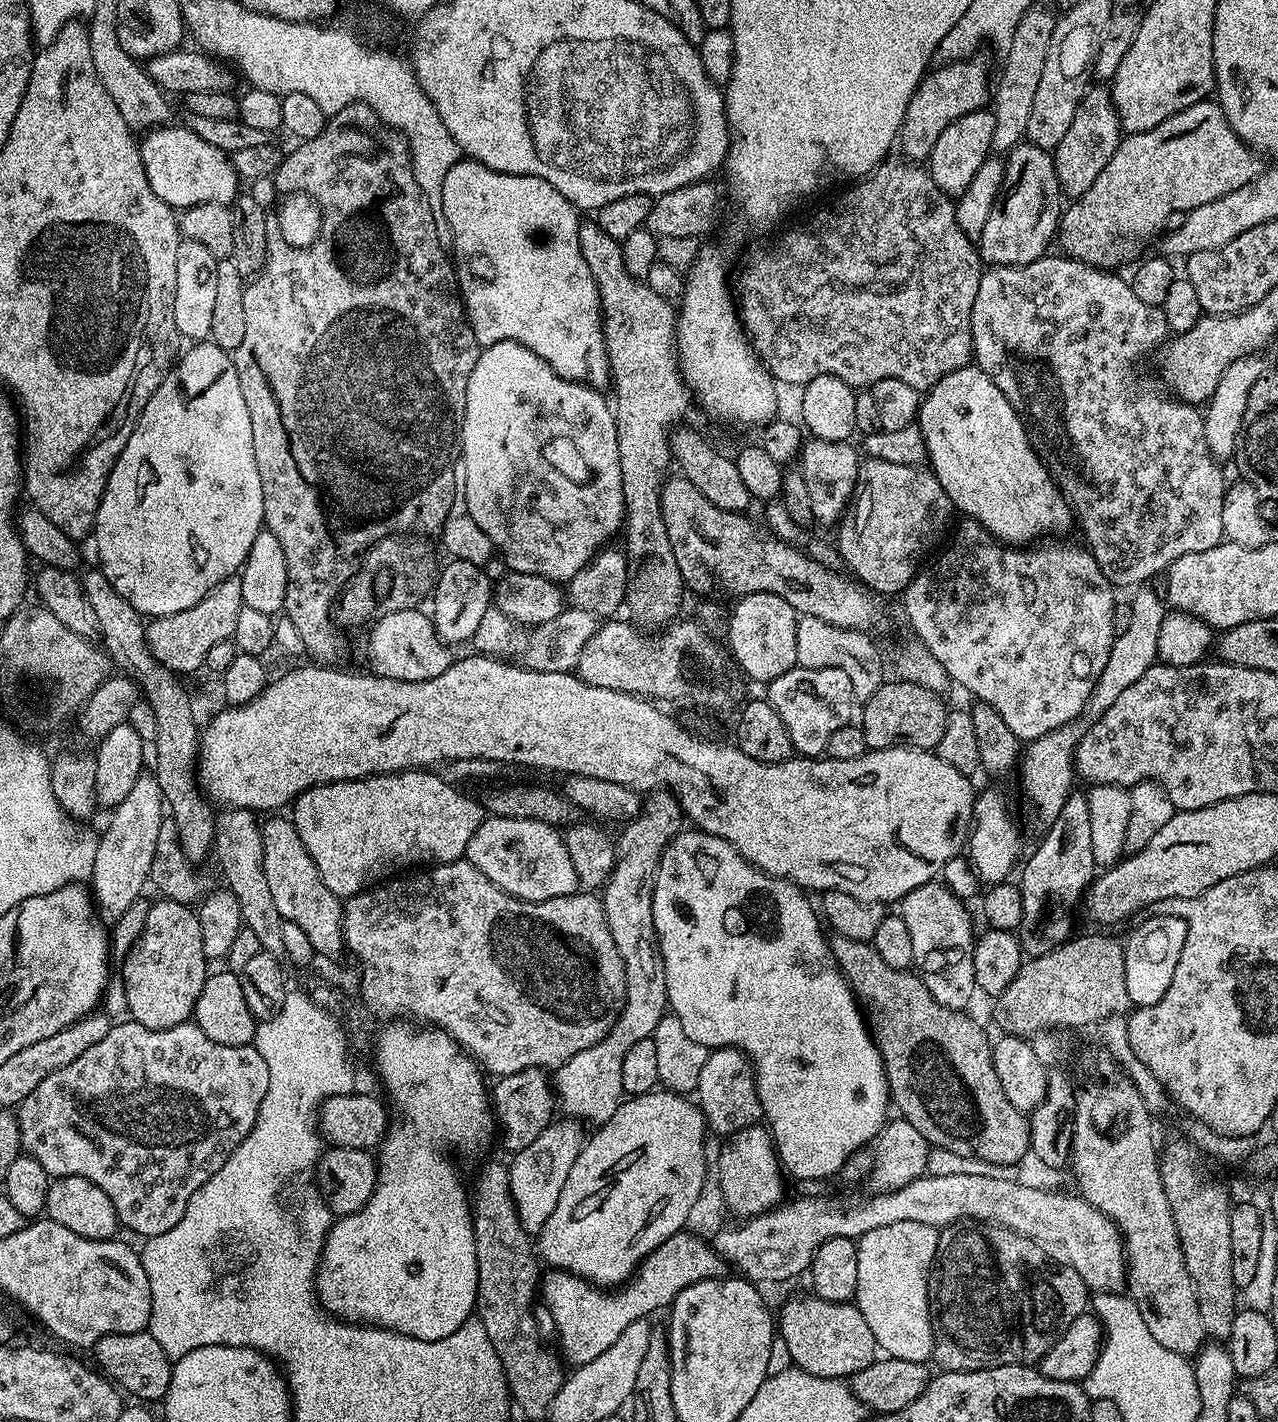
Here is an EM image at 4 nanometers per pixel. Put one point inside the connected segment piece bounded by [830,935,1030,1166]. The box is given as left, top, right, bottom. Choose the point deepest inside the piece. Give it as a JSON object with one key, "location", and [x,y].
{"location":[939,1067]}

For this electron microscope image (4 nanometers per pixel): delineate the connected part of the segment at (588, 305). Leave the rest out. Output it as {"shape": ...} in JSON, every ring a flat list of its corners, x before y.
{"shape":[[461,158,455,166,446,174,446,178,440,187,439,211,444,211,442,220,452,227,452,246,450,252,454,257,456,280,460,287,460,295,463,297,464,311,468,314,468,320,474,330,474,338,481,346,497,344,503,340,513,340,538,354,550,365,556,373,567,380,577,380,580,384,587,384,589,388,604,390,609,387,610,373,608,371,608,355,604,345,604,325,600,315,600,295,598,286,594,282,594,274,590,274,590,266,586,266,586,258,582,258,582,250,578,246,578,230,582,220,578,218,577,209,550,182,533,176,515,176,505,172,490,170,485,164,479,164,477,160]]}

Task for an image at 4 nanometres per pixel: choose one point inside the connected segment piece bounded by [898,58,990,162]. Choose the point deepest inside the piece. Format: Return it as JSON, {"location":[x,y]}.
{"location":[959,87]}

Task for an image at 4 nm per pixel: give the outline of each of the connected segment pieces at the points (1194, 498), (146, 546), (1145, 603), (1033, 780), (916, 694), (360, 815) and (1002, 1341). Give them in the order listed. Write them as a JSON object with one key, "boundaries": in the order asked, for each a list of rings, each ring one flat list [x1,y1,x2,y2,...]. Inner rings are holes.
{"boundaries":[[[1045,254,1040,256,1034,262,1029,264,1019,264,1018,266,988,266,980,273,980,281,978,282,978,294,974,294,974,310,972,311,971,326,972,326,972,354,974,357,975,367,981,368,987,376,991,376,994,386,998,386,998,390,1002,390,1002,394,1006,394,1006,398,1010,402,1010,406,1014,406,1014,410,1024,422,1025,428,1028,429,1028,436,1032,440,1032,448,1043,460,1044,465,1048,467,1048,473,1052,476,1052,480,1060,487,1060,491,1064,493,1068,504,1071,506,1074,513,1075,523,1080,524,1080,532,1084,535,1083,543,1086,545,1092,557,1098,562,1098,566,1102,570,1102,574,1106,574,1106,578,1113,586,1120,584,1140,584,1143,580,1151,578,1155,572,1163,573,1172,561,1182,558,1182,554,1194,554,1198,550,1210,550,1214,546,1218,546,1224,540,1224,531,1222,530,1222,498,1224,497,1224,489,1226,487,1226,479,1220,473,1221,465,1210,454,1210,450,1206,446,1206,438,1204,437,1204,417,1199,407,1185,404,1183,400,1173,398,1167,391,1160,392,1161,385,1151,380,1148,376,1140,376,1140,372,1136,367,1144,360,1144,355,1151,348,1156,348,1160,344,1160,340,1167,341,1170,333,1168,331,1168,323,1166,322,1166,314,1163,307,1155,308,1146,302,1142,302,1142,298,1138,298,1138,294,1134,294,1131,283,1127,279,1124,280,1120,274,1113,274,1108,270,1099,268,1091,268,1088,264,1081,263,1080,260,1074,260,1071,256,1063,254]],[[196,342,191,345,188,353,181,355,178,367,175,369,176,388,171,388,168,382,160,384,158,390,146,402,122,454,114,462,108,475,106,490,102,494,102,502,96,511,96,556,98,567,104,577,134,606,141,614,167,614,173,616,178,610,190,610,200,599,207,596,228,577,237,575,247,562,250,548,262,531,264,522,264,499,262,498,262,478,258,478,258,462,254,462,254,434,250,430,250,410,246,410,246,398,242,398,242,386,238,382,238,370,235,359,224,352,217,344,211,342]],[[1140,592,1136,597,1131,597,1130,630,1117,636,1110,646,1110,658,1106,658,1106,670,1102,670,1083,710,1082,716,1083,719,1086,718,1085,721,1091,722,1102,718,1102,714,1114,704,1115,699,1122,694,1122,690,1126,690,1133,682,1138,682,1138,678,1142,678,1142,674,1146,674,1146,670,1150,670,1153,664,1157,663,1158,630,1164,621,1166,608,1161,597,1157,593,1156,596,1152,592]],[[1073,722,1062,725,1058,730,1046,734,1042,738,1031,741,1023,749,1018,761,1020,784,1024,792,1036,803,1036,808,1050,822,1062,810,1066,798,1074,791,1074,749,1077,740,1084,734,1085,725]],[[899,678,889,679,881,684,880,689,869,700,863,701,864,717,858,720,869,749,935,749,936,743,942,738,942,730,946,730,946,718,950,711,943,699,945,697,939,692]],[[409,770,366,776,362,780,339,780,333,784,317,784,296,797,290,808,290,818,295,822,310,858,314,858,314,866,318,866,322,874,322,882,326,882,335,896,355,896,383,881,392,874,387,872,395,868,449,864,467,853,470,838,474,838,478,826,486,819,485,809,434,773,432,770]],[[961,1222,950,1224,938,1235,936,1247,936,1260,932,1264,932,1273,928,1275,928,1305,932,1315,932,1360,940,1363,939,1366,945,1372,973,1372,983,1368,997,1368,998,1366,1010,1366,1011,1364,1035,1365,1054,1346,1054,1342,1074,1322,1074,1318,1085,1315,1090,1304,1090,1289,1078,1278,1078,1274,1070,1266,1059,1265,1048,1259,1048,1256,1030,1238,1018,1234,1009,1228,1001,1228,998,1224,982,1224,979,1222]]]}

